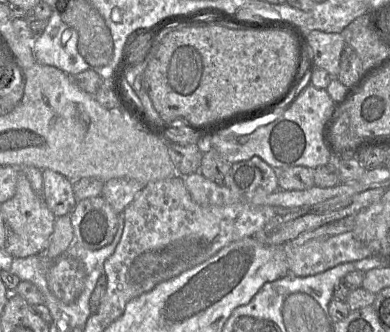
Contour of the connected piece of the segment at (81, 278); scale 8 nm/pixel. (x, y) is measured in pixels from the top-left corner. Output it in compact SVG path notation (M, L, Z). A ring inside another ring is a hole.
M66 254L50 260L46 264L46 280L50 291L61 302L74 303L85 286L86 269L84 264Z

